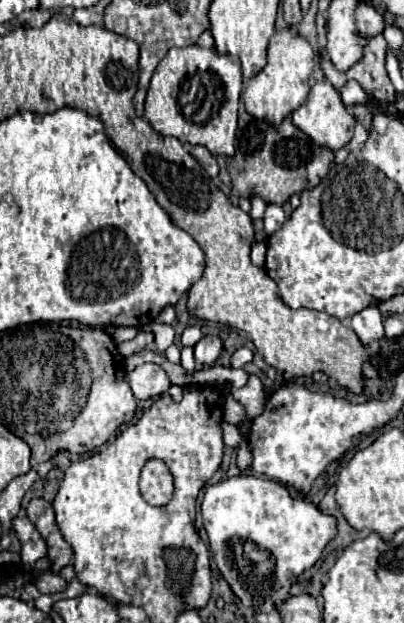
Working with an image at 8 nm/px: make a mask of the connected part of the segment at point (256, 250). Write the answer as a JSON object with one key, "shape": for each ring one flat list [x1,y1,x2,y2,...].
{"shape":[[256,242,252,245,250,258,254,265,263,267,265,264,267,244,264,242]]}

